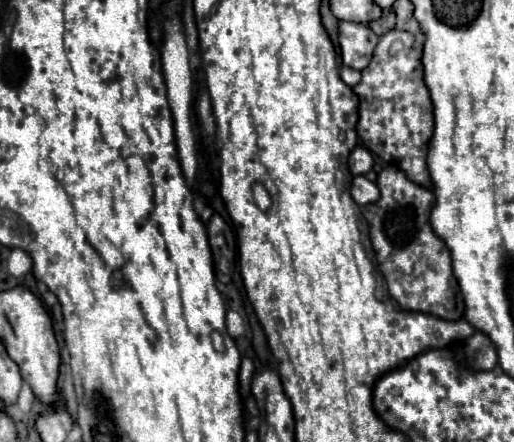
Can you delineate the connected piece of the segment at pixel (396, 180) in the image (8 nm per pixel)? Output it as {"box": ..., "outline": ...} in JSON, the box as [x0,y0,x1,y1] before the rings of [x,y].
{"box":[361,166,465,320],"outline":[[[397,166],[383,168],[377,176],[377,186],[381,190],[381,198],[375,204],[363,206],[361,214],[369,222],[375,260],[387,280],[389,294],[405,312],[423,312],[441,320],[461,320],[465,304],[459,284],[451,272],[451,254],[429,224],[435,194],[413,184]]]}

